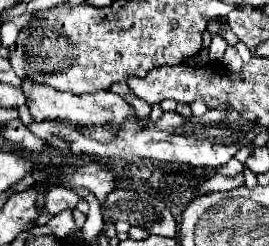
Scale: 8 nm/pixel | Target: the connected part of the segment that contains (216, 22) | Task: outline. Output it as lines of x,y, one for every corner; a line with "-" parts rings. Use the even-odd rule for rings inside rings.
210,18
210,20
208,20
206,30
210,32
210,36
220,34
220,36
226,40
226,44
228,44
228,46
236,46
236,44
238,44
236,34
230,30
228,22
226,22
226,20
222,20
222,18

